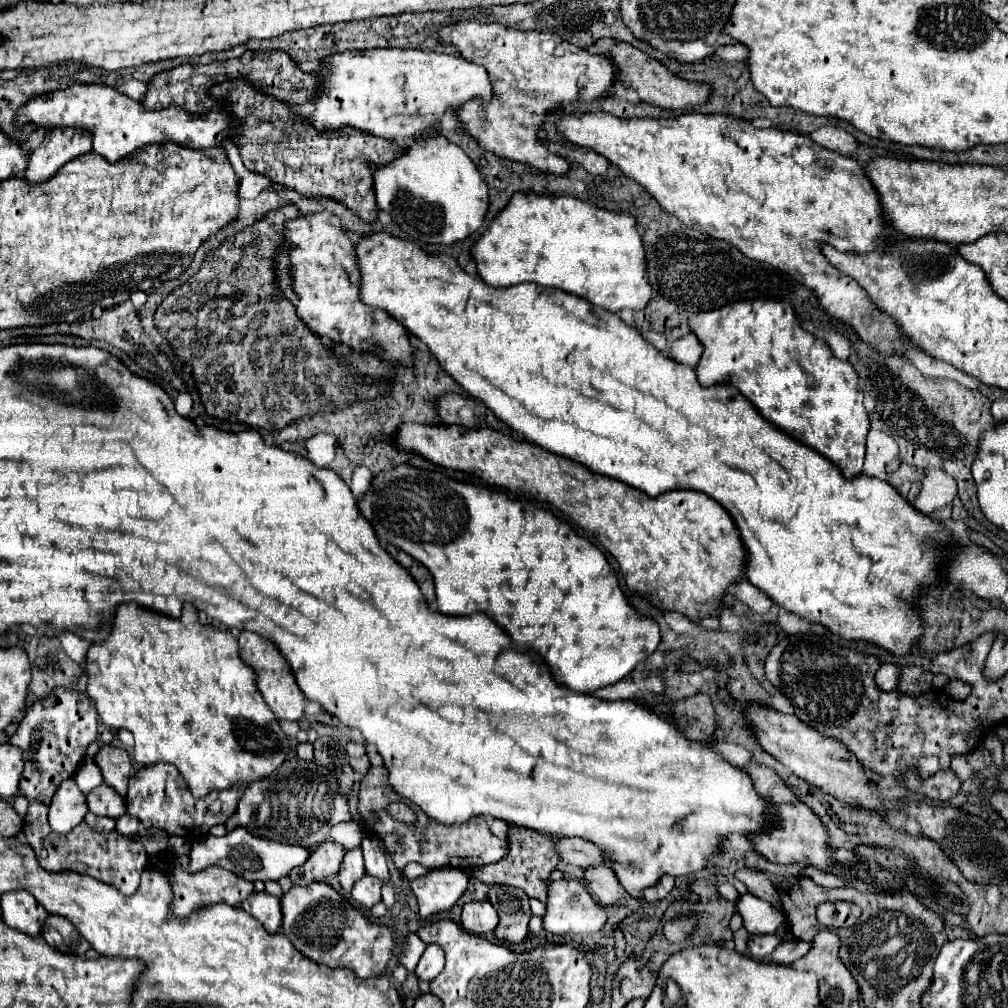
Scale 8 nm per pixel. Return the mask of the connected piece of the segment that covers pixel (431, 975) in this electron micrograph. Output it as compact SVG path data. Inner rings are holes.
M428 944L414 972L420 980L434 980L442 972L442 968L444 968L444 950L438 944Z

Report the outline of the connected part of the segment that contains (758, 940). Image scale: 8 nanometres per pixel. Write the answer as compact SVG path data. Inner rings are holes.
M762 934L762 936L748 936L748 952L756 960L768 960L768 956L782 944L778 934Z

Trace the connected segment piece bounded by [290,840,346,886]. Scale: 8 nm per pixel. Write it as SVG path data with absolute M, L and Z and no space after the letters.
M332 840L322 842L316 850L312 850L304 866L294 868L290 872L290 882L306 886L316 880L328 880L340 870L340 862L344 854L346 854L346 848L340 842L332 842Z

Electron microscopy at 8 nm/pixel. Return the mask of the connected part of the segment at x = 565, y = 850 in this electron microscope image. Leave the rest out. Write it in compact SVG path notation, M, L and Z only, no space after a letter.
M556 838L554 844L558 844L558 856L562 856L562 862L576 864L580 868L598 864L604 860L602 852L588 840L582 838Z

